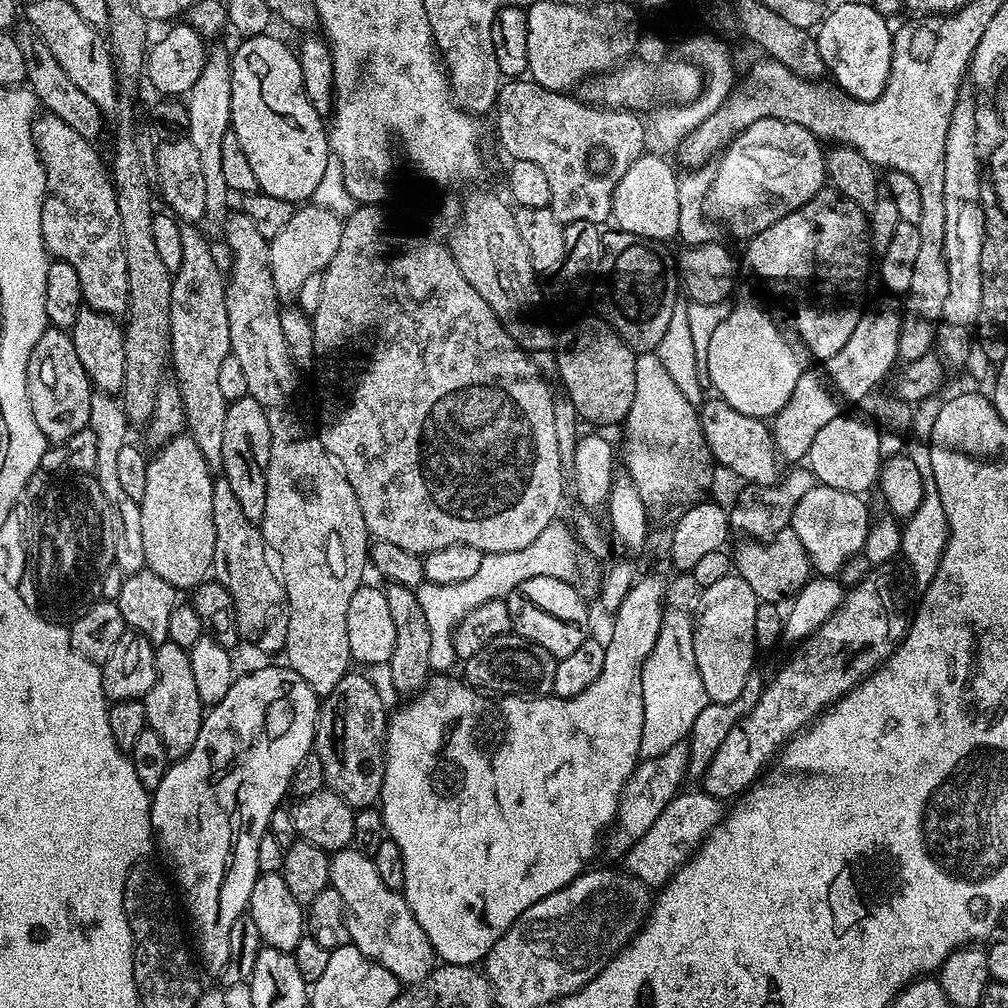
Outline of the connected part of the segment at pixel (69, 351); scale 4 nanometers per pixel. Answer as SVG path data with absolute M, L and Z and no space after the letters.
M48 327L30 354L28 393L34 422L38 422L38 430L42 430L49 445L64 444L78 434L78 430L88 427L93 391L92 382L86 370L82 370L82 361L74 350L71 335L65 329Z

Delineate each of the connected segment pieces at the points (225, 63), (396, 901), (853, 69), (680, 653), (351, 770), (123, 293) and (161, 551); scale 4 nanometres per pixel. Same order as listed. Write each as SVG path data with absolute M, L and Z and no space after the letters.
M211 49L203 70L198 76L198 81L187 93L188 127L186 138L198 152L201 159L202 178L205 179L205 207L202 228L207 237L219 237L223 231L225 222L230 215L228 202L232 199L232 193L226 186L226 178L223 177L222 165L222 138L231 129L232 123L232 59L226 51Z
M355 846L331 853L328 882L342 898L349 941L364 957L390 970L406 986L420 983L429 975L436 962L432 943L414 918L403 891L390 890L390 886L378 878L369 853Z
M871 3L840 4L834 8L820 21L815 33L824 67L830 76L832 72L831 79L847 96L855 100L878 98L890 78L893 29L888 29L889 21Z
M665 607L654 646L642 666L642 742L643 759L658 758L670 746L681 743L694 726L694 718L709 703L698 664L694 658L693 617L677 608Z
M350 670L330 690L328 696L323 697L320 705L320 715L316 717L316 742L314 750L318 758L322 758L324 783L331 791L337 792L342 799L354 810L371 808L380 799L382 778L384 777L384 739L388 736L389 713L384 712L384 700L380 692L363 676L360 670Z
M51 114L37 115L32 121L32 137L36 143L36 149L40 155L40 161L44 167L46 174L46 190L48 193L44 196L44 205L42 206L42 238L44 239L44 249L48 251L52 260L61 260L62 262L70 262L70 266L74 266L74 270L78 270L78 282L82 282L82 294L84 295L84 304L92 308L95 312L101 312L113 318L120 318L127 313L128 310L128 286L127 286L127 264L126 250L124 249L122 220L119 218L118 198L113 184L113 177L110 175L109 169L100 161L100 156L96 153L97 145L93 141L82 138L82 134L78 134L78 130L70 130L70 126L66 126L66 122L62 122L62 118Z
M189 434L175 436L170 442L159 445L148 461L146 470L146 494L138 501L142 514L142 550L146 550L145 565L170 582L177 590L191 590L209 579L214 558L214 506L212 485L214 475L209 470L201 450Z

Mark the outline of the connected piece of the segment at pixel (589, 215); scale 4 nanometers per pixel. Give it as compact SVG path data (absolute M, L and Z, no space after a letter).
M531 78L505 79L496 95L494 117L501 146L509 152L512 160L534 162L546 173L546 179L550 181L552 213L564 225L579 220L603 225L604 219L608 220L612 215L612 195L619 179L630 168L630 164L646 152L644 124L636 117L639 115L635 111L588 104L575 100L572 94L546 90Z

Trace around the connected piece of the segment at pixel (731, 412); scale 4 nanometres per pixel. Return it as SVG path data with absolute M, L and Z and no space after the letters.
M711 398L699 405L700 429L713 461L724 468L729 468L736 476L752 486L775 484L782 475L782 457L776 450L771 427L758 418L750 418L750 414L741 414L726 401Z

